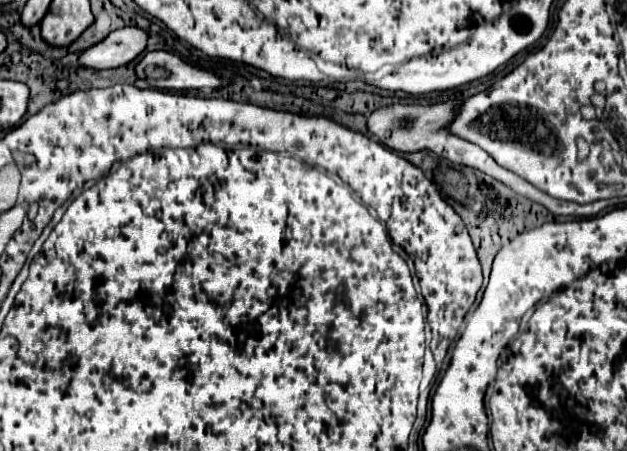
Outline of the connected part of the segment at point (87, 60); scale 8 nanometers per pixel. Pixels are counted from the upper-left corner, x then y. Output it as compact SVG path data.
M124 27L112 31L100 43L80 53L78 63L86 69L114 69L134 61L146 47L146 33L138 27Z

